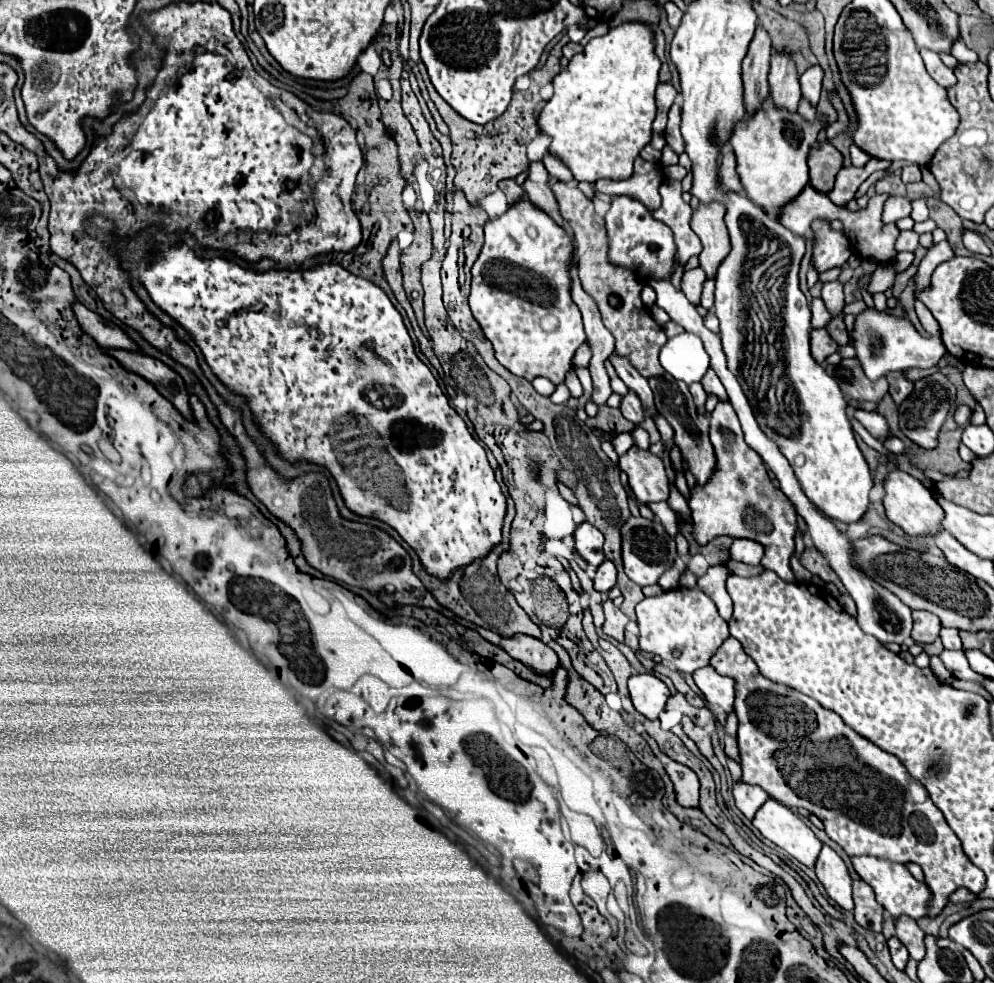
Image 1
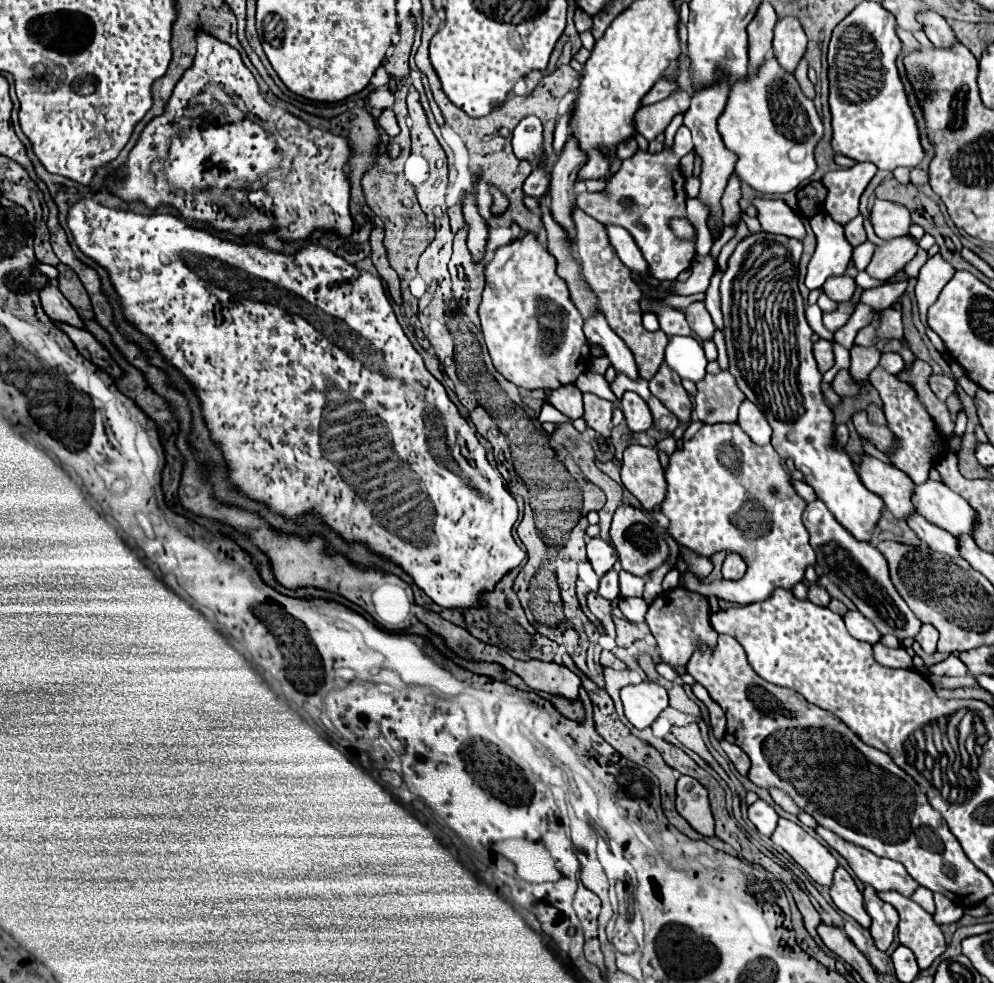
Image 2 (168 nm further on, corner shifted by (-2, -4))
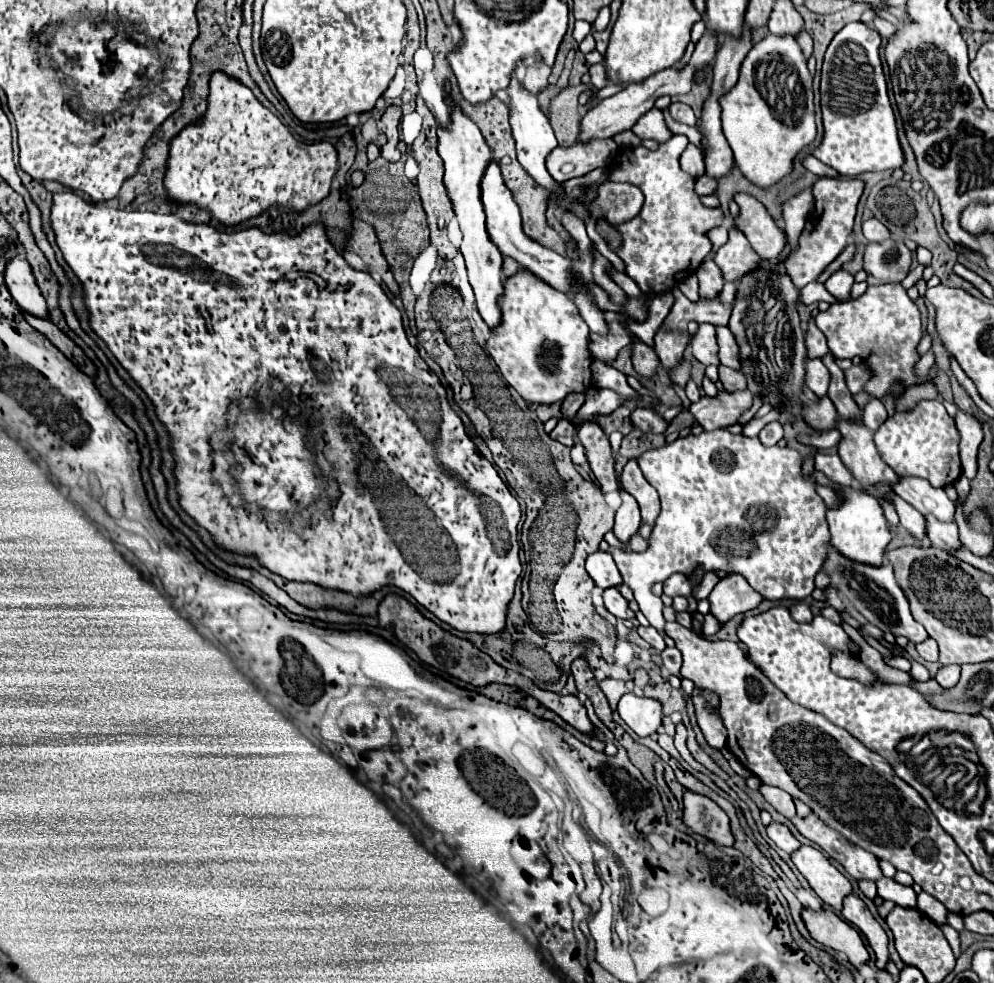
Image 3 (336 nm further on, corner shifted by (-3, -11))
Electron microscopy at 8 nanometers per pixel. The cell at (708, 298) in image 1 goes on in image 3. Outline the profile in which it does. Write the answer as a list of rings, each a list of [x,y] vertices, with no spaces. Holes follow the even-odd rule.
[[[717,327],[717,343],[719,343],[719,361],[725,367],[739,369],[739,353],[735,347],[735,337],[727,327]]]

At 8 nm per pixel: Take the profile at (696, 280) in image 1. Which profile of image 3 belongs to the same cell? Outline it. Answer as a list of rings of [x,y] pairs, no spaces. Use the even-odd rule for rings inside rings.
[[[711,323],[699,325],[697,333],[691,337],[691,349],[695,359],[699,359],[703,365],[719,365],[719,347],[715,339],[715,327]]]

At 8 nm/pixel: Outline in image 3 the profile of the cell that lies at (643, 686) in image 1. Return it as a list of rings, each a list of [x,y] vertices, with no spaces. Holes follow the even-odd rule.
[[[627,693],[619,699],[619,715],[621,719],[639,735],[649,737],[657,733],[661,727],[661,701],[651,697],[637,697],[633,693]]]

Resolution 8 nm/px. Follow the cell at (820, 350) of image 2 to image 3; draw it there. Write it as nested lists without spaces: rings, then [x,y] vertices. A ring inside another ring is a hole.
[[[809,359],[807,361],[807,387],[817,395],[823,397],[829,387],[829,369],[821,359]]]

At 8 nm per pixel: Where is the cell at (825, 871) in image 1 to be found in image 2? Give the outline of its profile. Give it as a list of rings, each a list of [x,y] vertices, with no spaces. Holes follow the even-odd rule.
[[[842,866],[834,872],[834,884],[830,888],[830,896],[832,896],[834,906],[838,910],[842,910],[844,914],[852,916],[862,928],[870,930],[870,916],[864,910],[862,892],[856,888],[852,876]]]

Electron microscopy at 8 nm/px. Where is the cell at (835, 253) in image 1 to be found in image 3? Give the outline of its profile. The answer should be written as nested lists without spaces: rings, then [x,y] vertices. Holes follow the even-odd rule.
[[[813,281],[813,283],[805,285],[805,287],[801,289],[801,299],[803,299],[805,303],[819,303],[819,301],[833,303],[833,301],[835,301],[835,297],[831,297],[831,295],[827,293],[825,285],[819,283],[819,281]]]

